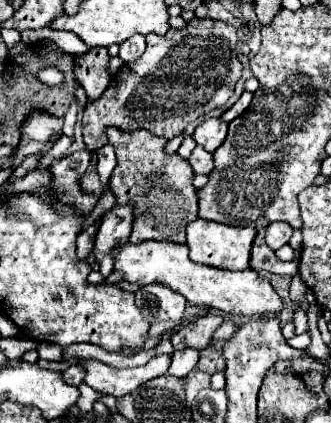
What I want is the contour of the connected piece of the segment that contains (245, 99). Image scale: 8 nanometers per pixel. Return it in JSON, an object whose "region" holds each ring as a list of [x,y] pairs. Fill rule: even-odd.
{"region":[[[244,91],[242,97],[240,97],[240,99],[238,99],[238,101],[228,109],[228,111],[222,113],[222,119],[224,119],[226,123],[230,123],[232,119],[236,119],[238,115],[242,115],[242,113],[248,109],[250,101],[252,101],[252,93],[250,93],[250,91]]]}

